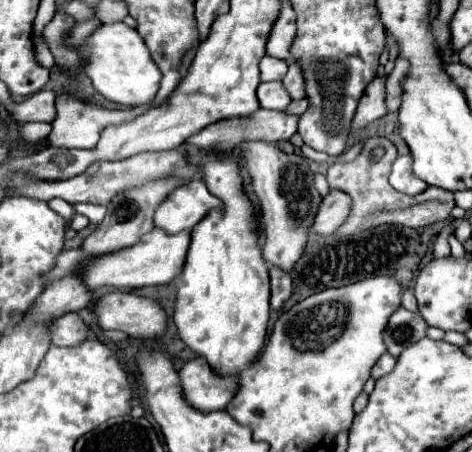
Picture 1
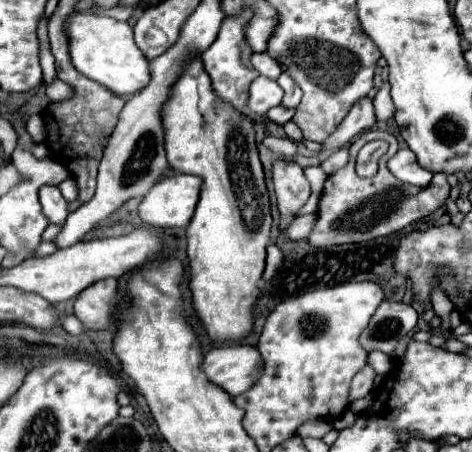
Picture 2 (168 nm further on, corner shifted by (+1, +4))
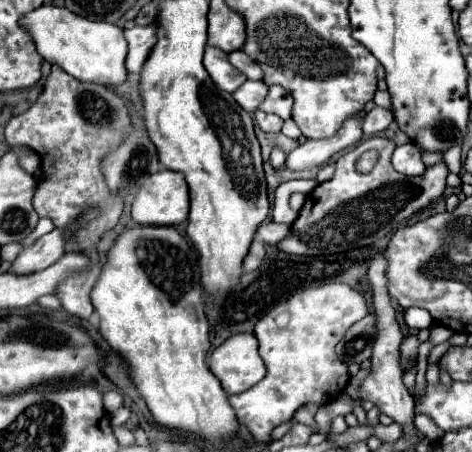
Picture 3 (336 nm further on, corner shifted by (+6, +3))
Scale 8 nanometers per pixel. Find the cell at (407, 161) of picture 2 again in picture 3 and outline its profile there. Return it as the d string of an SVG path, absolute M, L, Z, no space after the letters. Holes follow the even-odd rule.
M406 143L394 149L392 155L392 167L408 177L416 177L422 175L426 171L426 165L422 163L422 155L420 149L414 143Z

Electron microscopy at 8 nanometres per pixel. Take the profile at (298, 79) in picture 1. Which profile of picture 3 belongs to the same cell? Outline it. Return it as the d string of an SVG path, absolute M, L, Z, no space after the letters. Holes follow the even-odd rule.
M270 85L270 93L268 93L268 97L264 99L264 103L262 103L262 111L266 111L266 113L276 113L276 115L280 115L282 119L290 119L290 115L292 115L292 105L294 105L294 99L290 97L290 93L284 89L284 87L280 87L280 85Z

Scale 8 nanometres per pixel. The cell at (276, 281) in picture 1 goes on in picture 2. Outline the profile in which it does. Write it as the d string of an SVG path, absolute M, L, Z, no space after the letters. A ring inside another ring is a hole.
M275 244L267 246L267 266L263 272L263 280L271 280L275 276L275 272L281 268L283 264L283 254Z

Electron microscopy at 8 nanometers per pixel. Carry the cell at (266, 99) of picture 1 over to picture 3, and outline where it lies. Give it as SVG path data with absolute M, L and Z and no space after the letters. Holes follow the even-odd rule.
M246 81L242 87L234 91L234 99L248 113L254 113L258 105L266 99L266 95L268 95L268 85L264 81Z

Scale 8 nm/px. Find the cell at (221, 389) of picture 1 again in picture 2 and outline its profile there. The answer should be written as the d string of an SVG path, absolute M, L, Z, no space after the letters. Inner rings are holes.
M219 346L207 352L201 368L211 382L227 390L227 394L237 396L249 390L259 380L263 358L255 346Z

